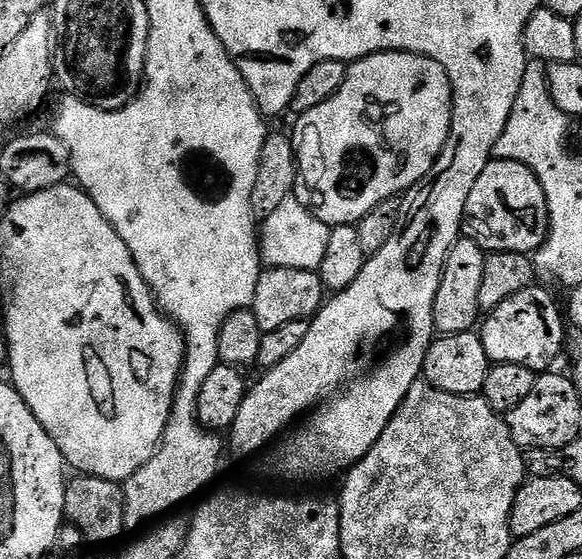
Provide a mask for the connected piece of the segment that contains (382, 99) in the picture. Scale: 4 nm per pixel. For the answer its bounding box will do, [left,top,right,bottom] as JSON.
[292,53,452,225]

